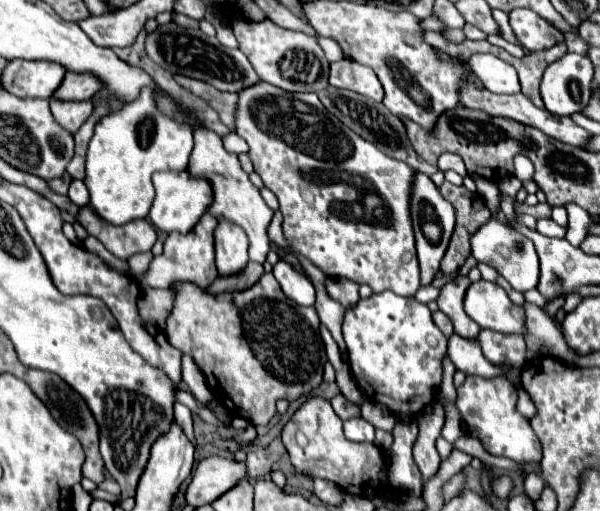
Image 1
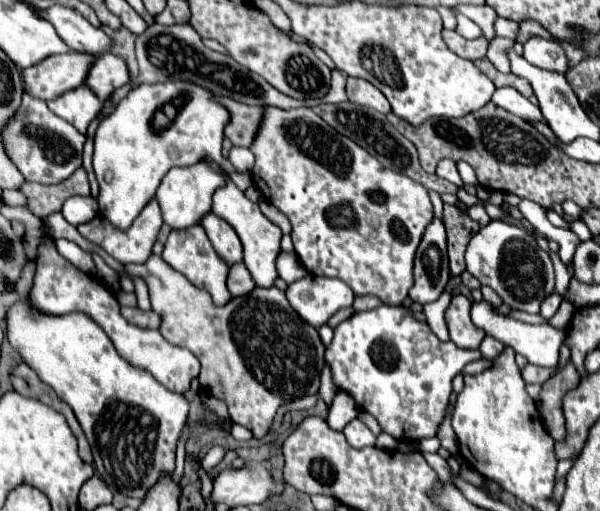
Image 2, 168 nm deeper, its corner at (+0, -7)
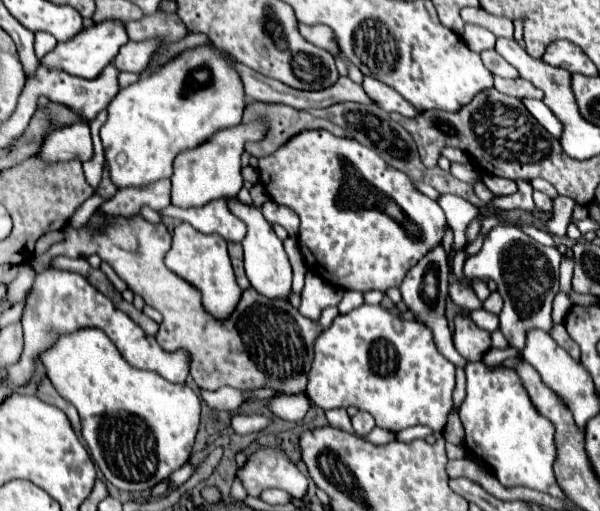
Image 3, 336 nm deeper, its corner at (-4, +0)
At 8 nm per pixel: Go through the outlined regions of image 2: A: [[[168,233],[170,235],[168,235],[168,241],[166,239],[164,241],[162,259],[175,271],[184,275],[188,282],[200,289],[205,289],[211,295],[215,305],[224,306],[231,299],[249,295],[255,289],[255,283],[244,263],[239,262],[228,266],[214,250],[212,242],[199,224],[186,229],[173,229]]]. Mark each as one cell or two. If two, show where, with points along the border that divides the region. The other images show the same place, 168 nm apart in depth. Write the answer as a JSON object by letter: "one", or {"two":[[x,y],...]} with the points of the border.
{"A":{"two":[[229,266],[226,286],[228,292],[233,297]]}}

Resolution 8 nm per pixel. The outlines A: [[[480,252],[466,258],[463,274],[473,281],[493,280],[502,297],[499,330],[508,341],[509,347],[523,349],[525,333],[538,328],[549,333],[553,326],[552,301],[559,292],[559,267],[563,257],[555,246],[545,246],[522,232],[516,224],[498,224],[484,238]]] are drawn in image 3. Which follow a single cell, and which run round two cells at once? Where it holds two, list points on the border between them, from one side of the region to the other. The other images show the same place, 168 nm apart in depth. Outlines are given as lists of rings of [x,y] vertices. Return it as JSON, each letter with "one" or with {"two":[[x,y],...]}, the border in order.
{"A":"one"}

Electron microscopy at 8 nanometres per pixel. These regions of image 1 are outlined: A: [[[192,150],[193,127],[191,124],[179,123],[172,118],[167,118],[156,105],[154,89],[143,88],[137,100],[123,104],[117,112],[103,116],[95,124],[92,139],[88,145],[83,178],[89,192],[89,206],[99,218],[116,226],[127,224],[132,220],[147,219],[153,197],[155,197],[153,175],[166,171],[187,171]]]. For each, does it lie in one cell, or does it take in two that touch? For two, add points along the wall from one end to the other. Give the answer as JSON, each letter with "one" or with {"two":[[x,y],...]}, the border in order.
{"A":"one"}

